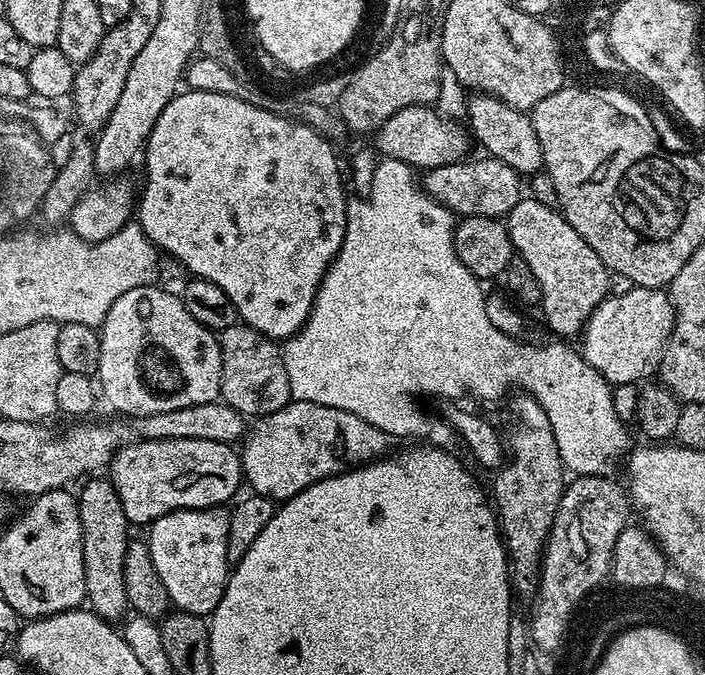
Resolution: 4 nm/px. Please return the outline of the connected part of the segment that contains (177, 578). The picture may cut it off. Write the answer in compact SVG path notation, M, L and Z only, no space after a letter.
M223 507L184 508L181 512L171 512L153 520L147 532L146 543L150 550L150 558L154 558L154 570L158 570L158 578L162 578L162 586L166 586L169 601L181 612L189 612L205 618L211 617L218 602L222 602L222 594L226 590L230 575L226 554L228 512Z

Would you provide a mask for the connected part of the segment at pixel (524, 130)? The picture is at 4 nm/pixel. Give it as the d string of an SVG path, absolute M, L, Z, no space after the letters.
M476 94L468 101L466 124L475 143L477 140L488 151L485 153L491 159L506 162L506 166L519 172L521 177L531 177L532 173L543 169L542 146L538 142L538 134L534 134L532 117L527 111L510 106L493 96Z

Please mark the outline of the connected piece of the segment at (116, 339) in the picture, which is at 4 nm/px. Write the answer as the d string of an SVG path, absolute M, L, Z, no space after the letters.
M144 285L140 289L132 289L122 294L109 313L106 314L103 324L98 328L100 333L100 349L102 350L102 358L98 362L98 388L108 399L108 404L112 408L117 408L124 416L135 418L137 416L149 416L150 414L162 414L170 410L182 410L182 406L202 406L202 402L210 402L211 400L220 399L220 375L222 374L222 358L220 357L220 342L217 333L211 332L206 326L199 324L192 315L190 310L186 310L183 299L179 295L176 296L172 292L167 292L161 286Z

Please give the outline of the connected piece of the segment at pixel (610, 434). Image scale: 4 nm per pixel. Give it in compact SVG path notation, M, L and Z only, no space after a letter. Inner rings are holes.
M384 158L378 165L378 171L376 173L376 183L374 187L374 200L367 203L356 203L352 206L351 217L348 220L348 225L346 226L346 234L344 235L344 241L342 246L338 250L338 254L332 260L332 265L328 267L327 274L322 278L320 283L320 289L316 291L316 297L312 303L312 309L310 314L306 318L306 322L300 331L294 336L289 336L287 340L283 341L282 351L284 353L284 365L286 366L286 374L290 378L290 390L292 391L292 400L305 400L306 402L318 402L322 406L334 406L334 410L346 410L347 412L353 412L358 414L358 418L363 418L365 422L370 422L370 426L378 426L382 431L387 434L389 438L396 438L396 436L416 436L412 438L420 438L424 432L424 424L415 416L416 404L412 401L412 396L416 396L419 392L433 392L436 396L477 396L480 400L496 400L499 396L507 397L509 395L508 388L516 388L512 390L519 390L521 393L533 396L534 399L542 406L542 410L546 410L546 414L550 418L550 430L554 430L554 442L558 442L558 454L562 458L565 469L573 477L578 476L608 476L611 473L611 468L615 466L616 463L623 461L625 459L626 453L629 451L630 443L628 444L628 432L626 429L625 421L618 418L618 414L614 414L614 398L612 397L613 385L609 384L606 378L602 378L602 374L598 374L598 370L594 370L594 366L590 366L586 361L584 361L583 355L579 351L576 352L571 348L571 343L568 342L552 342L556 344L544 344L539 348L536 344L523 344L524 340L514 337L507 336L498 330L497 327L490 322L488 315L486 313L486 306L484 301L486 299L486 292L483 292L481 281L477 280L474 274L470 274L470 270L466 270L466 266L462 265L462 258L458 258L458 254L454 250L454 234L456 233L456 226L458 223L457 217L452 213L452 211L446 206L439 204L433 196L428 195L424 191L421 181L418 179L417 173L414 168L408 165L406 162L392 160Z

